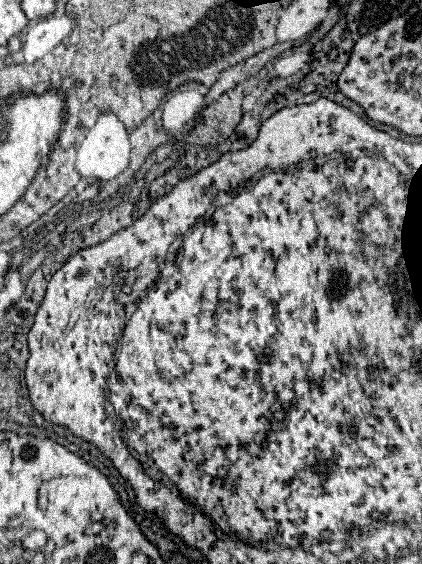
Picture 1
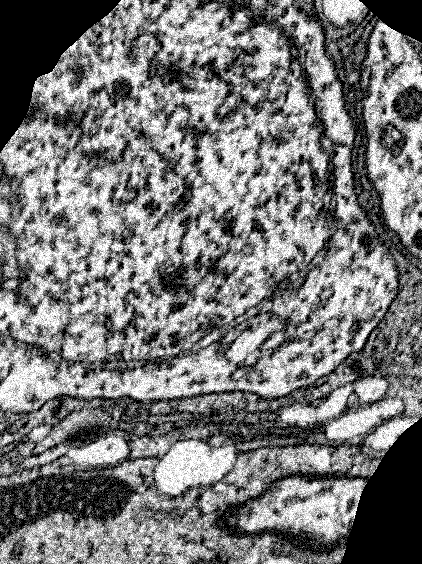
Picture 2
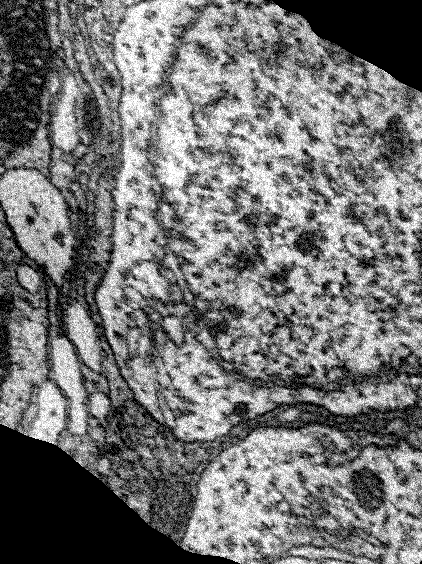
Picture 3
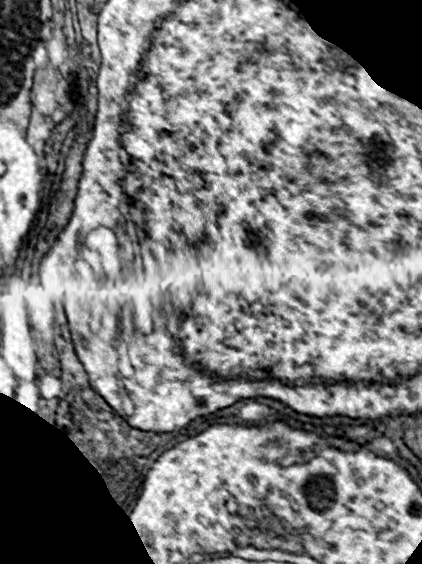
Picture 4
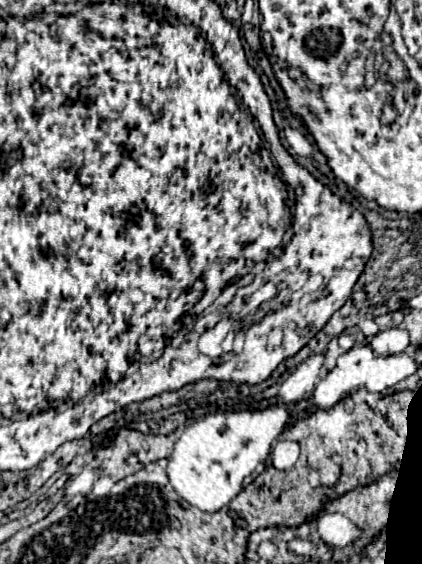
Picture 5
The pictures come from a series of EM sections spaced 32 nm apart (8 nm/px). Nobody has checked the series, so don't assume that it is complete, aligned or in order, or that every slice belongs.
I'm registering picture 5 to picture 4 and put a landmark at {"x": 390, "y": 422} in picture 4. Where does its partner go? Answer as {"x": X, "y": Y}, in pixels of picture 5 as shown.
{"x": 230, "y": 17}

